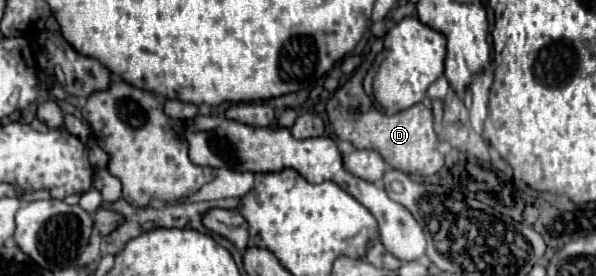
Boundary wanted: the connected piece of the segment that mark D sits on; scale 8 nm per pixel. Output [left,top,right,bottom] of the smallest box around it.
[326,71,444,175]

